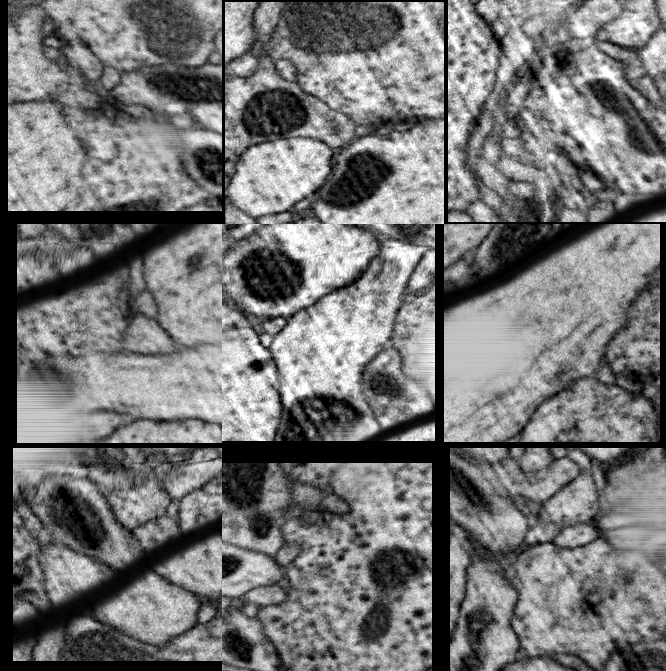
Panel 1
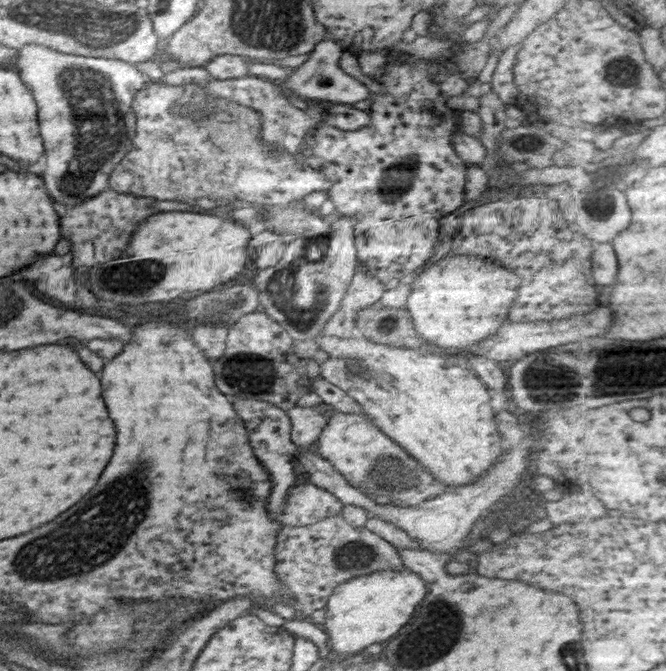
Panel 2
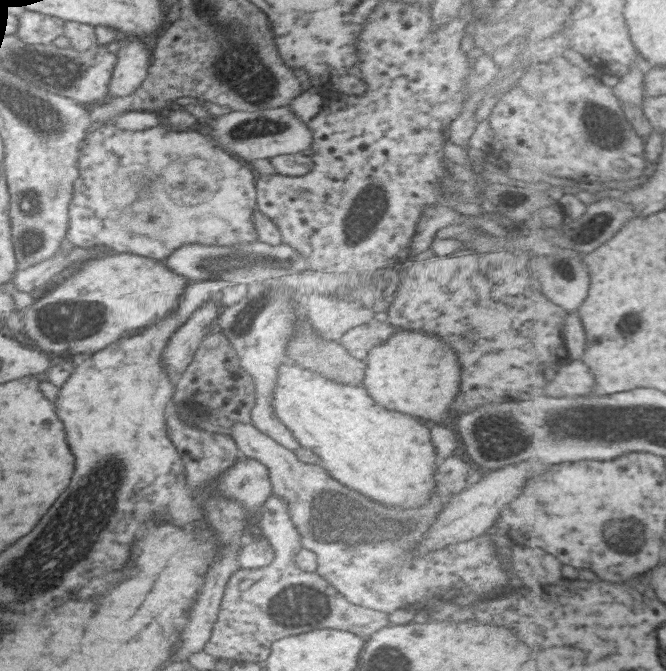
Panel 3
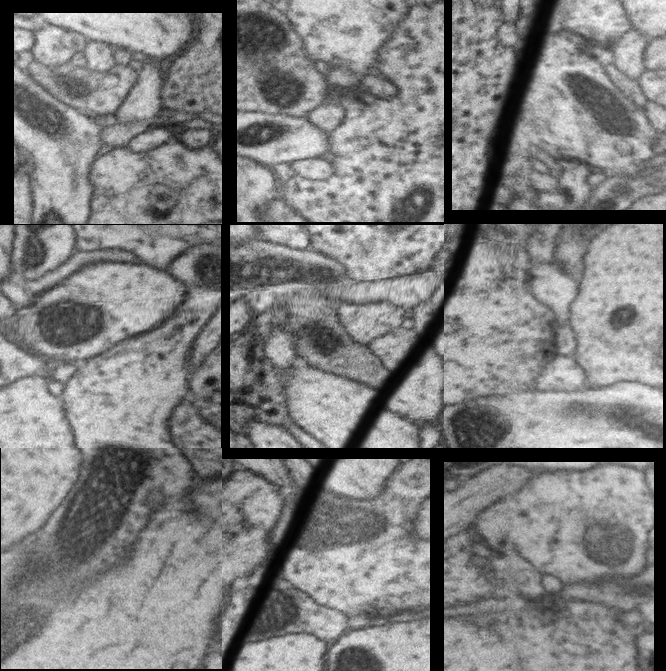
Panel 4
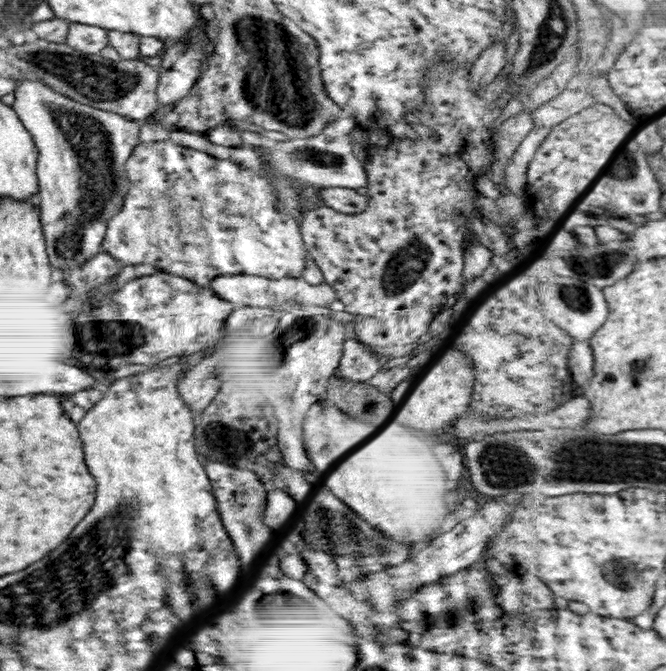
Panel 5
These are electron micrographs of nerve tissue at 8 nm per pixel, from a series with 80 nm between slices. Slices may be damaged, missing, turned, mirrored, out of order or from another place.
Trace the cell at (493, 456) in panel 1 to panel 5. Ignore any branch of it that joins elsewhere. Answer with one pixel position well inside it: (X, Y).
(83, 39)

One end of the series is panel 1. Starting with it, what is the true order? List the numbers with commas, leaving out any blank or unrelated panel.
1, 4, 3, 5, 2

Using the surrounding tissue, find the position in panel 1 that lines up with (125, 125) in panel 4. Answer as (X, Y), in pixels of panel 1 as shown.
(561, 516)

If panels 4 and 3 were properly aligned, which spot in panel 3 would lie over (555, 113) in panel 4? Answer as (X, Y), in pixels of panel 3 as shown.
(567, 136)

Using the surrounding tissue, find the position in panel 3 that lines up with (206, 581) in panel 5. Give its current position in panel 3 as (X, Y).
(178, 547)

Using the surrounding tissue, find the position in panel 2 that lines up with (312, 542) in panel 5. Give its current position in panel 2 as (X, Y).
(372, 484)

